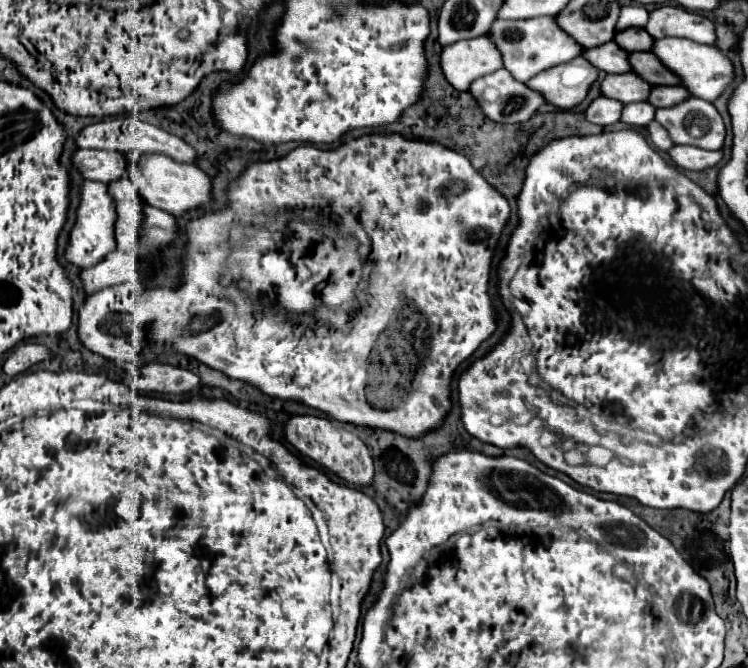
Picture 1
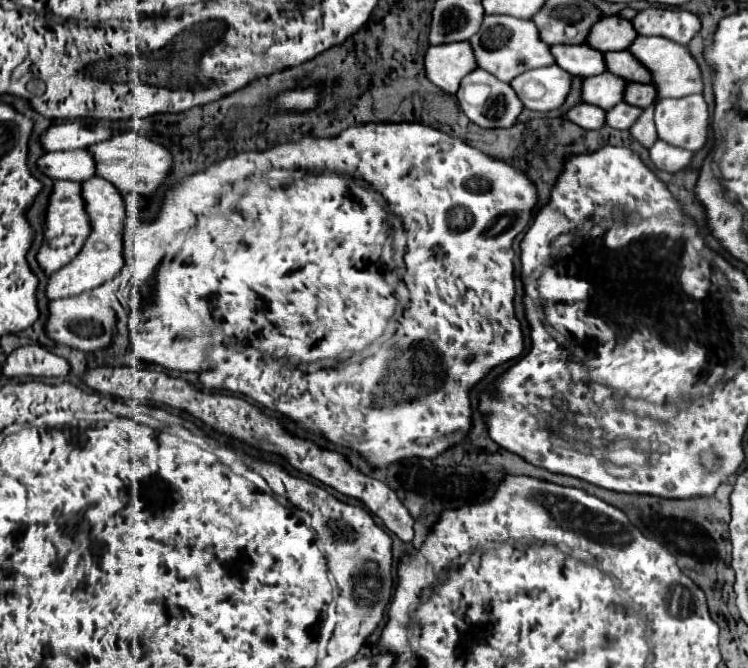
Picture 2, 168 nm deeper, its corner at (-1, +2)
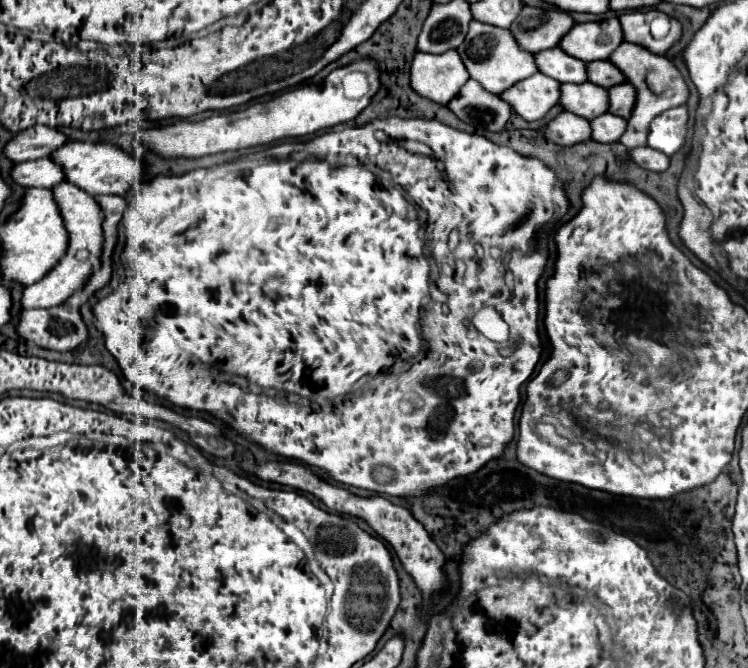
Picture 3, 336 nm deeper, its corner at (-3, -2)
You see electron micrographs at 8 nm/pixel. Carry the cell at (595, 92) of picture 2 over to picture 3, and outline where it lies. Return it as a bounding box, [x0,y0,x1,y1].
[560,84,608,120]

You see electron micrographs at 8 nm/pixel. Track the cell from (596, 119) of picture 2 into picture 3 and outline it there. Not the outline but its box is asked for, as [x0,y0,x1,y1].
[544,112,592,146]

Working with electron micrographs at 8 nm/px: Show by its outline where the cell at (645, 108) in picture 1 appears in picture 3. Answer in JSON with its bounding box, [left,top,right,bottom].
[592,112,628,144]

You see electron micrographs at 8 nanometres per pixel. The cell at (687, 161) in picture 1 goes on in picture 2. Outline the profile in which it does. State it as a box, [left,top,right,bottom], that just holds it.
[648,140,692,172]

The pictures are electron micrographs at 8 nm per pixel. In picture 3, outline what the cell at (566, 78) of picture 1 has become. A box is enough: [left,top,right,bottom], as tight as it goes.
[500,72,560,120]

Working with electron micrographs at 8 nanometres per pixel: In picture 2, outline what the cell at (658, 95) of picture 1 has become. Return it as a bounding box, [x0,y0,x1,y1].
[624,82,654,108]

